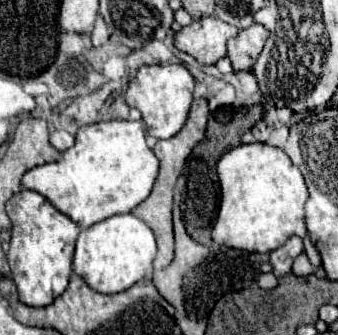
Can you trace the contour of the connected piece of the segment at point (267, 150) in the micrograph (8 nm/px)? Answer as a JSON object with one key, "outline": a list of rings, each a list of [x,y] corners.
{"outline":[[[240,144],[220,158],[218,178],[222,196],[218,218],[212,228],[212,240],[216,244],[248,252],[272,252],[280,248],[290,236],[300,236],[312,266],[318,268],[322,264],[304,224],[308,188],[300,168],[292,164],[284,150],[266,144]]]}

